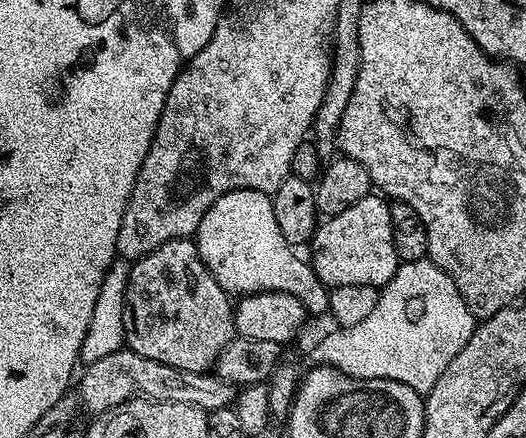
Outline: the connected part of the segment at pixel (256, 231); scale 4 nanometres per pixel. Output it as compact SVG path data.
M237 189L220 195L220 199L208 207L204 219L200 219L196 244L200 259L225 293L245 295L280 291L296 295L311 316L325 316L329 312L329 288L314 273L313 264L309 260L301 261L284 239L280 223L276 223L271 194Z

